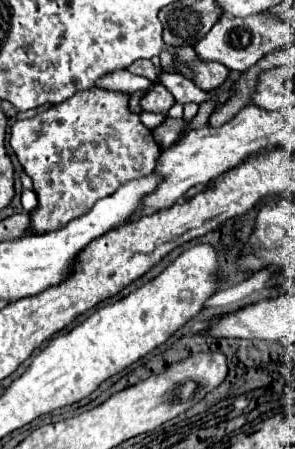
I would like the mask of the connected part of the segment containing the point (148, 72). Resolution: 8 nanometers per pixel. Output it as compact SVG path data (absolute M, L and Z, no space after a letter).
M137 60L135 64L129 66L129 70L131 70L133 74L143 76L143 78L151 78L153 84L159 82L159 70L151 64L151 60Z

